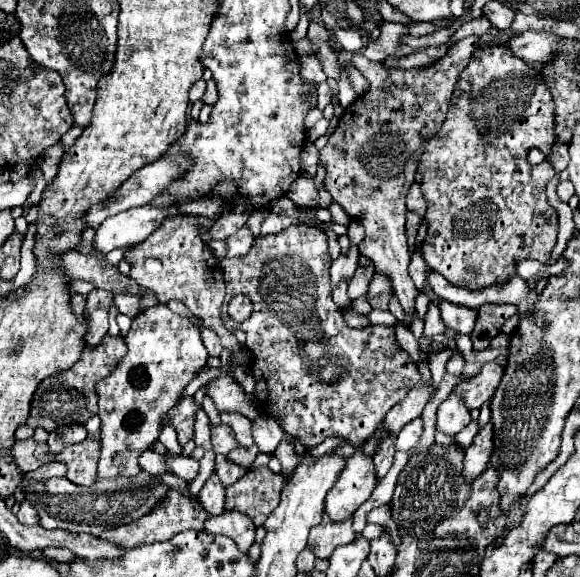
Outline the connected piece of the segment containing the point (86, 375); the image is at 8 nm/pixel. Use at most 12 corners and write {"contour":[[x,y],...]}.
{"contour":[[123,337],[85,347],[35,391],[27,425],[45,431],[97,413],[95,383],[127,353]]}

